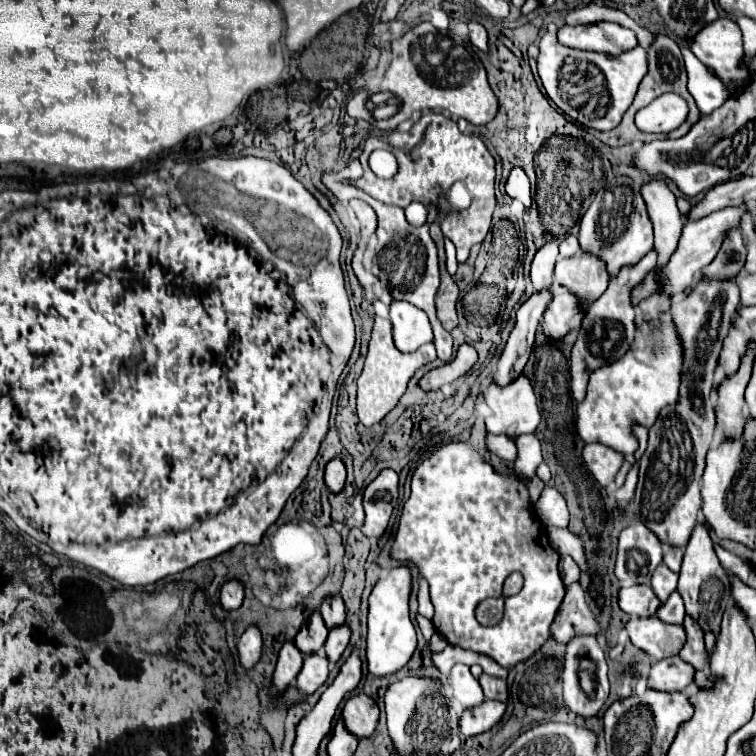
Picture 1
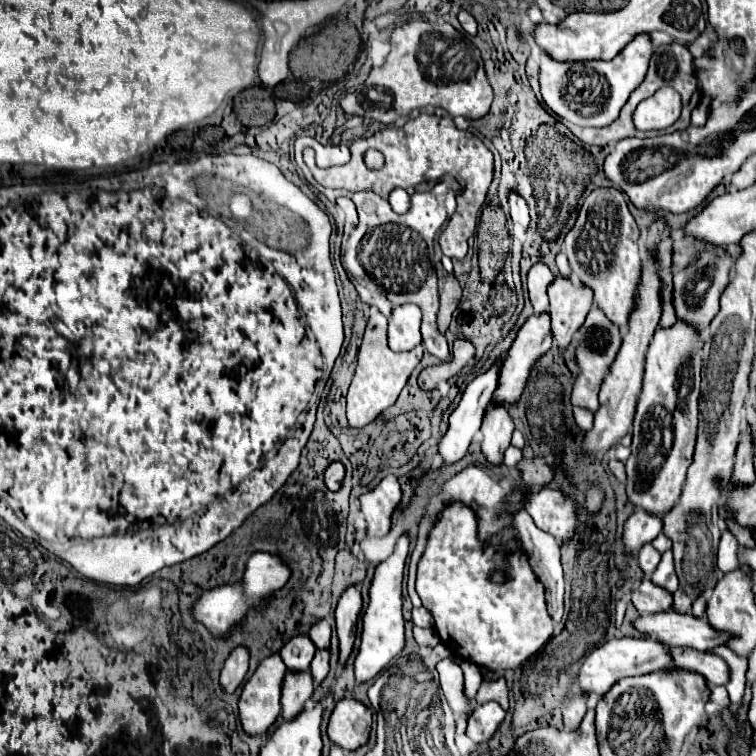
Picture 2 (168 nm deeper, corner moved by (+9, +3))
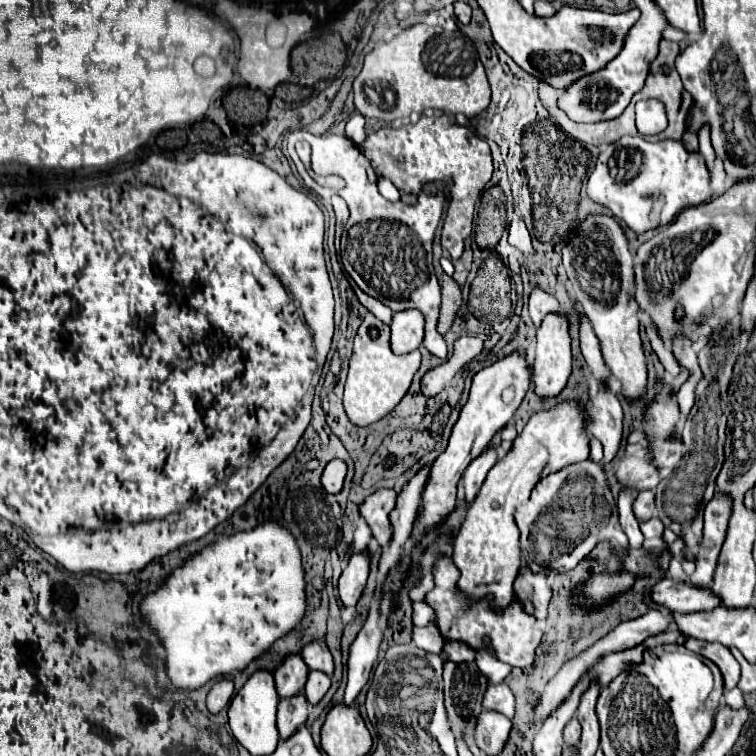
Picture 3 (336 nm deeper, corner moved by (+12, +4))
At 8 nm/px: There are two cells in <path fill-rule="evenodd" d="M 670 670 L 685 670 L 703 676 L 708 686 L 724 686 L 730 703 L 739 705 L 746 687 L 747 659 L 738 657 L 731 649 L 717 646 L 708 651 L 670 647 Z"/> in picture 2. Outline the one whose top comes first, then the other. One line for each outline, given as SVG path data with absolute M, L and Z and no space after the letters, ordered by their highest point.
M670 647L670 670L685 670L703 676L708 686L724 686L729 680L727 664L718 655L693 648Z
M717 646L708 652L718 655L727 664L729 680L727 680L727 684L724 684L724 687L729 693L730 703L739 705L746 687L747 659L738 657L736 653L731 652L731 649L724 646Z

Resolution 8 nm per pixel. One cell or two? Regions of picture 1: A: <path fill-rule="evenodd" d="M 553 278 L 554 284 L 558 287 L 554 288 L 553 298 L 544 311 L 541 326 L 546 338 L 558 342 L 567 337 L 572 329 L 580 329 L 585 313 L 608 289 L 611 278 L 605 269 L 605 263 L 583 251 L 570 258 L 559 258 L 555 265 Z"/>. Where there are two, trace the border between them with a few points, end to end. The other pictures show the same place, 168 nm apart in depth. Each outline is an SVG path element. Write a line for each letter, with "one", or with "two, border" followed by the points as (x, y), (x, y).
A: two, border (557, 287), (564, 288), (570, 292), (577, 301), (577, 307), (584, 313)

